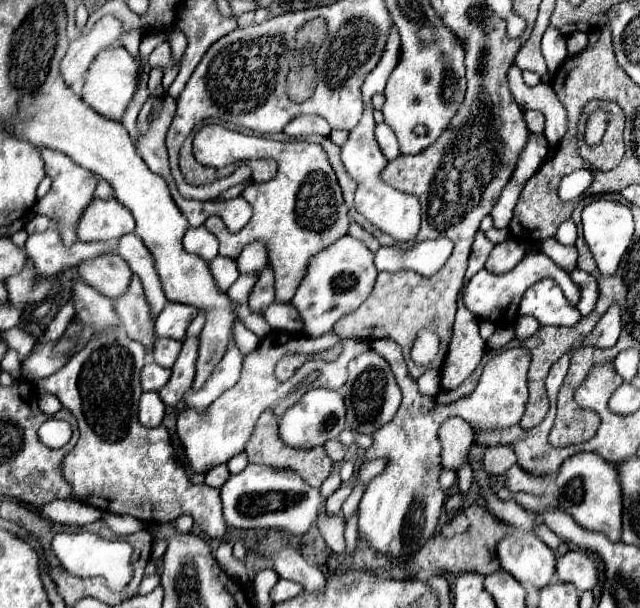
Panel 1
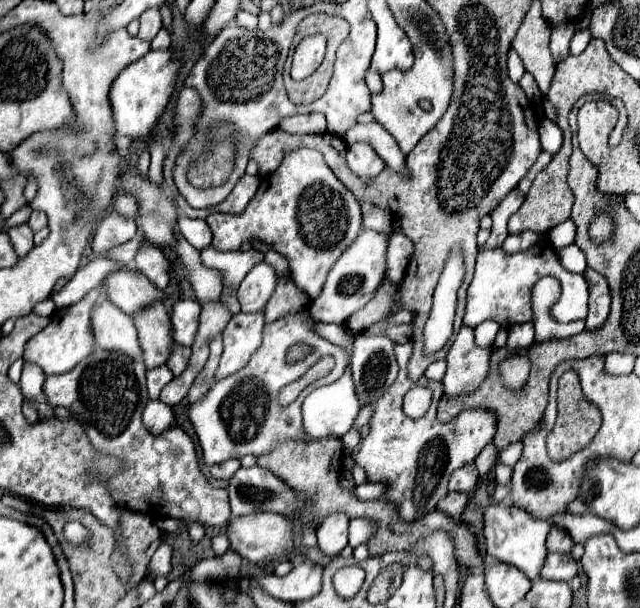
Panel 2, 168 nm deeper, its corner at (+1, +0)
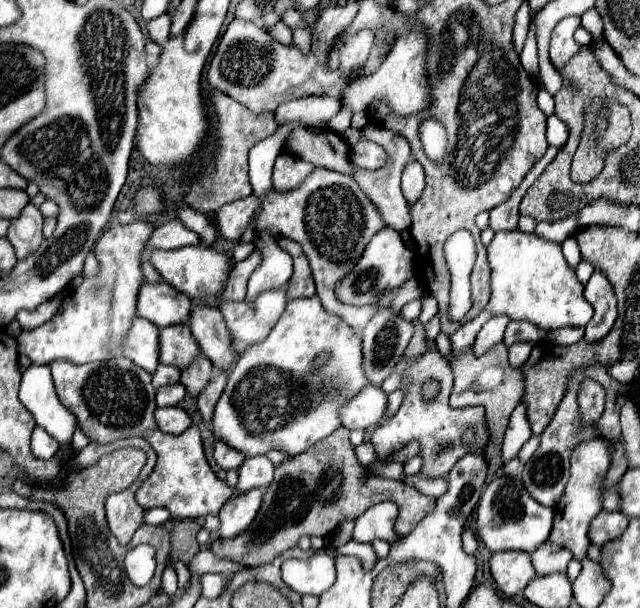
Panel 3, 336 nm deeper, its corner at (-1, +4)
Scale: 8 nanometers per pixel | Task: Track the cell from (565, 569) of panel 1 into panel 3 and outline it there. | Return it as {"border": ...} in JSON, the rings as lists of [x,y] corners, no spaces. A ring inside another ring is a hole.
{"border":[[[549,541],[545,545],[541,545],[541,549],[531,553],[531,561],[533,561],[533,567],[535,567],[537,575],[565,573],[567,563],[571,559],[573,559],[573,555],[569,553],[569,549],[561,549],[559,545],[553,545]]]}

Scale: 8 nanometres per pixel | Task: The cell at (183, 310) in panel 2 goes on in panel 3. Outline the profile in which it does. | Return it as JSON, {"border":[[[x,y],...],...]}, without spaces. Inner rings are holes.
{"border":[[[207,305],[193,307],[189,315],[189,329],[201,347],[201,353],[205,353],[213,365],[221,365],[221,369],[227,371],[235,359],[235,353],[231,349],[231,337],[229,331],[225,331],[221,311]]]}

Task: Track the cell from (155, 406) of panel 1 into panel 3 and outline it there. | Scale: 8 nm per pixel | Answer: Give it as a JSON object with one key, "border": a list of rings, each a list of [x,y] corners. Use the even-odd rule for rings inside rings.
{"border":[[[157,407],[155,421],[163,433],[171,433],[171,435],[181,435],[191,425],[189,415],[179,407]]]}

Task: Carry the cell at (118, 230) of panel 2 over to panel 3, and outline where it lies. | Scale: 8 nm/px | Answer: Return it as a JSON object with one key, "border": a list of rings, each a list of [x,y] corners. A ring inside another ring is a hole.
{"border":[[[135,221],[129,225],[111,225],[97,241],[93,253],[101,263],[101,273],[93,279],[83,279],[83,283],[71,291],[71,295],[67,295],[61,303],[57,313],[43,323],[37,329],[31,331],[21,331],[17,337],[17,345],[19,345],[19,353],[27,355],[33,365],[49,365],[53,361],[69,361],[75,365],[83,365],[83,363],[91,363],[91,361],[107,361],[113,357],[121,355],[121,343],[125,339],[125,333],[129,329],[129,321],[135,317],[135,295],[137,289],[143,281],[141,275],[141,251],[145,249],[145,243],[151,235],[153,227],[145,221]]]}

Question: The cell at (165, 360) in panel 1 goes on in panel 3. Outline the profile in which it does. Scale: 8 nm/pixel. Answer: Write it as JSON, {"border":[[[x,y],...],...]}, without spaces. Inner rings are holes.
{"border":[[[197,355],[189,367],[181,371],[181,383],[187,387],[187,391],[197,397],[197,393],[209,383],[209,377],[213,373],[213,365],[205,355]]]}

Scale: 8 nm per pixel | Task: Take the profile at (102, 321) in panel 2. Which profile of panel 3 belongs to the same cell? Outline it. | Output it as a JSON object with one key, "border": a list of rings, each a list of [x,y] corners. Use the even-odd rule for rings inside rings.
{"border":[[[135,317],[123,341],[123,355],[133,363],[137,363],[139,367],[147,369],[149,373],[155,373],[159,365],[157,335],[159,335],[159,329],[153,323],[141,317]]]}

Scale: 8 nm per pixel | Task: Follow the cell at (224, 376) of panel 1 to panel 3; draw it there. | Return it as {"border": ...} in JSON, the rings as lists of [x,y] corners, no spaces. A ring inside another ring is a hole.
{"border":[[[285,287],[261,293],[255,307],[249,307],[245,301],[221,305],[219,309],[231,333],[233,351],[241,355],[247,347],[265,341],[271,327],[277,323],[277,317],[285,311],[285,305]]]}

